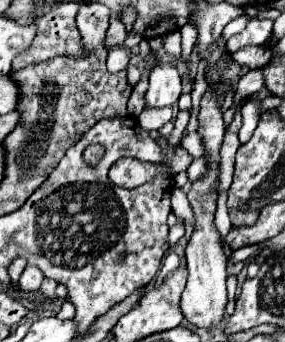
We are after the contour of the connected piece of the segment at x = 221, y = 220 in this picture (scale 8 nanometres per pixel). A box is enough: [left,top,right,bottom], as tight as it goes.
[214,191,232,257]

